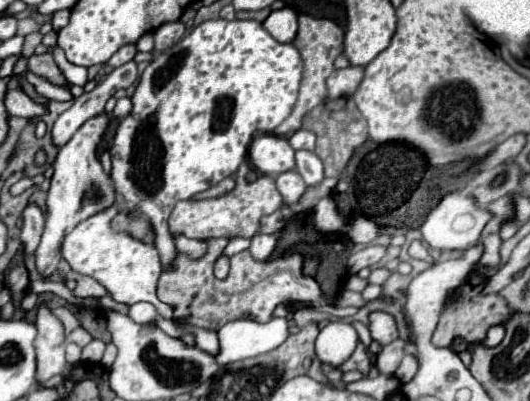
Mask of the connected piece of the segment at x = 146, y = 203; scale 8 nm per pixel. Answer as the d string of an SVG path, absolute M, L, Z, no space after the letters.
M218 18L202 22L146 66L130 96L132 110L118 124L112 140L110 176L126 210L142 214L152 222L160 262L166 270L178 252L168 230L168 216L176 202L216 186L226 176L234 176L248 156L252 138L256 134L270 134L292 112L300 80L302 58L296 46L274 40L258 20L228 22Z

